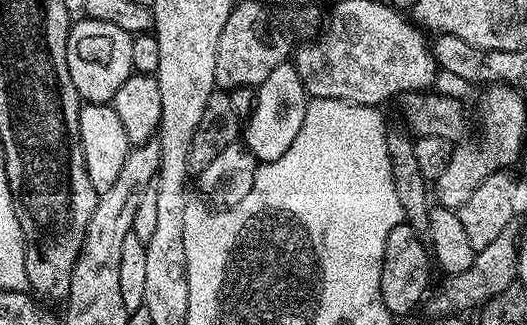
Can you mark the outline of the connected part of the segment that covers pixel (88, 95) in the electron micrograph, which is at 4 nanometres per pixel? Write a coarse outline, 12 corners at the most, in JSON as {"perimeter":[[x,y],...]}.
{"perimeter":[[73,22],[66,69],[84,103],[111,104],[134,74],[132,35]]}

